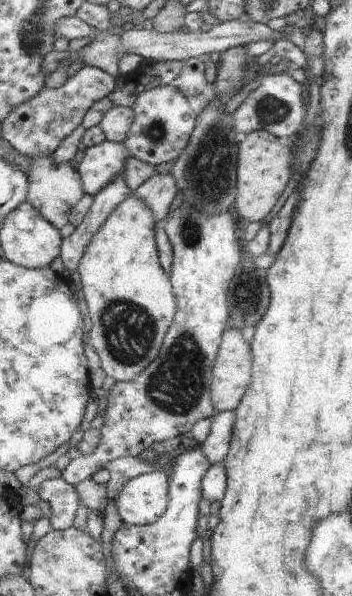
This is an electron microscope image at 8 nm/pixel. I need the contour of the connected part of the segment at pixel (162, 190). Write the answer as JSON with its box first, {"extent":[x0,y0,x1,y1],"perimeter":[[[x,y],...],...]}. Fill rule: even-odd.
{"extent":[135,172,178,222],"perimeter":[[[169,172],[156,173],[135,191],[135,195],[146,200],[146,204],[156,213],[156,218],[165,222],[178,196],[178,182]]]}

